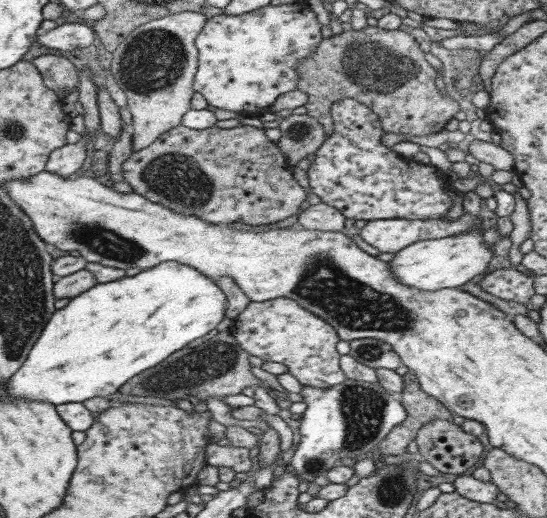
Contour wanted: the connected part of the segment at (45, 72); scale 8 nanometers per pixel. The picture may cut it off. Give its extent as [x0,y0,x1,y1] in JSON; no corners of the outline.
[31,54,78,96]

